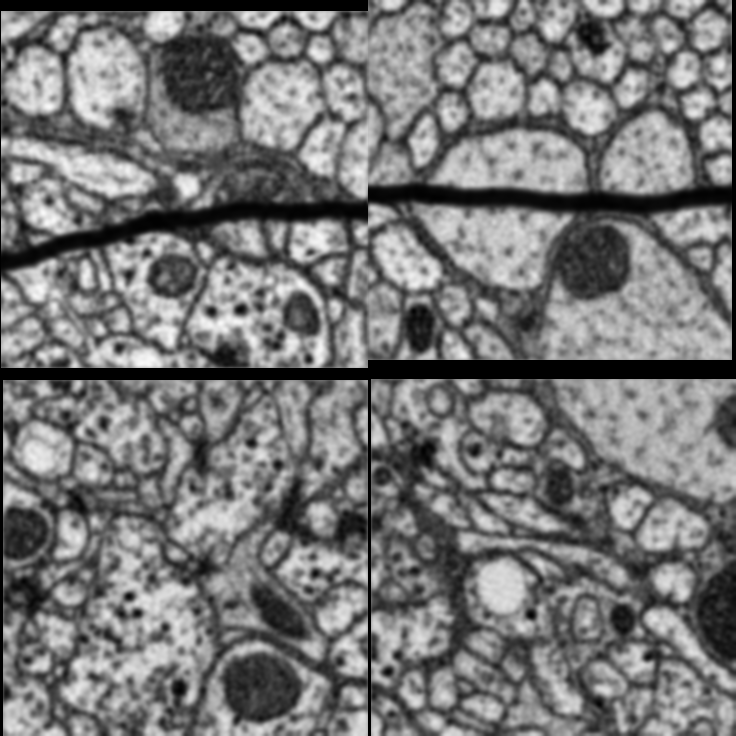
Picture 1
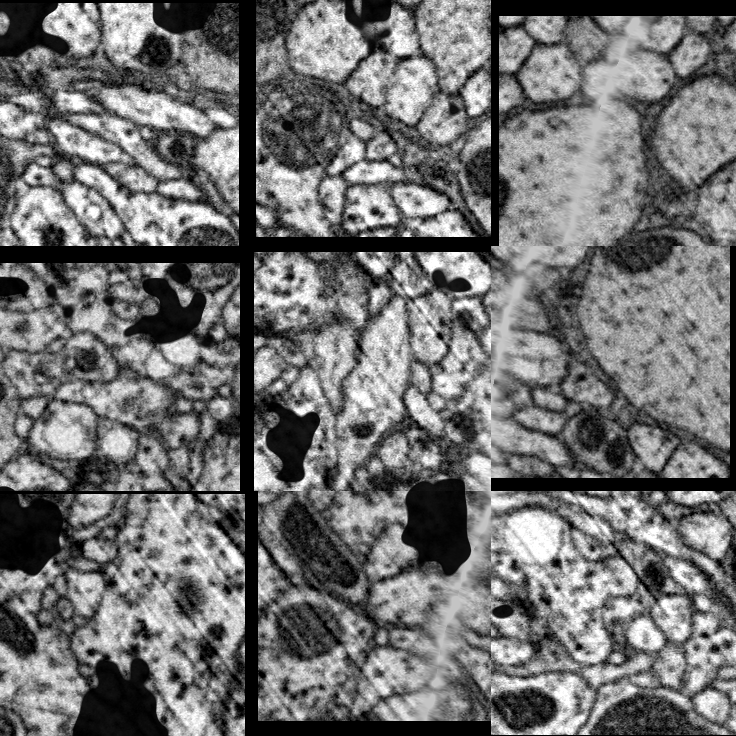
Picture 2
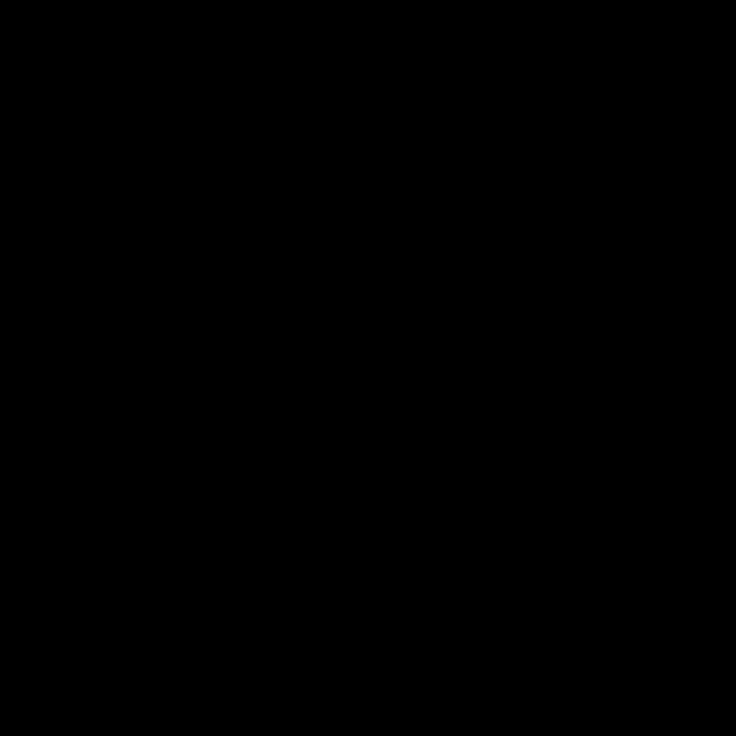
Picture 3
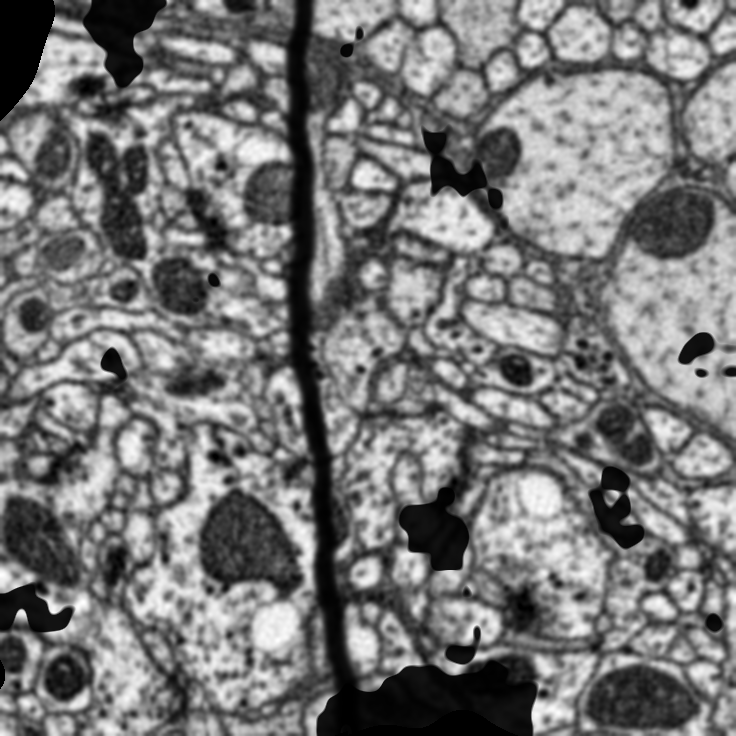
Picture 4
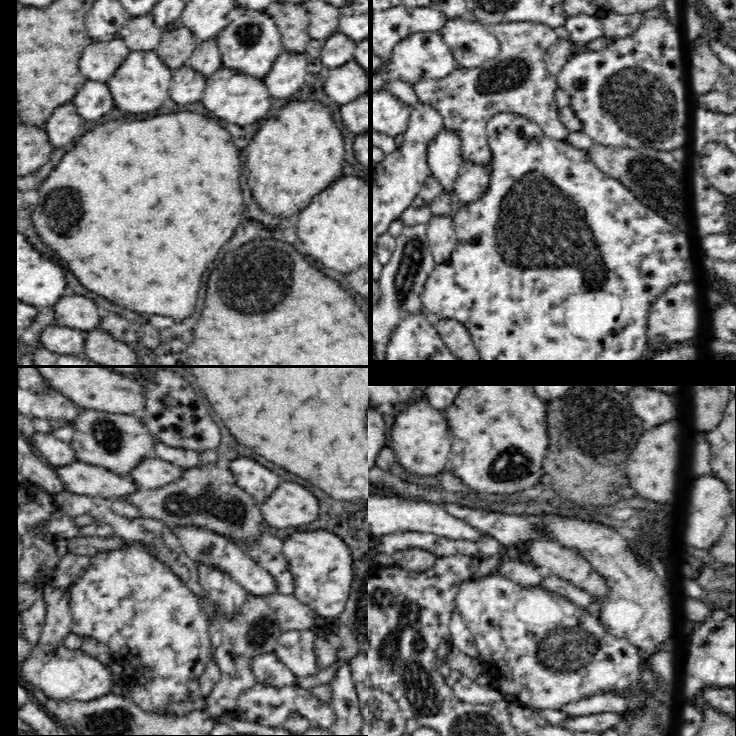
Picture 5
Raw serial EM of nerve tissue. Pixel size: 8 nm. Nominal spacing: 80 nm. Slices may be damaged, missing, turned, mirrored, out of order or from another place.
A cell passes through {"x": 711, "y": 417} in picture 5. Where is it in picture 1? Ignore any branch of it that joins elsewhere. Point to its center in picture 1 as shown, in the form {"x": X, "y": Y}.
{"x": 356, "y": 36}

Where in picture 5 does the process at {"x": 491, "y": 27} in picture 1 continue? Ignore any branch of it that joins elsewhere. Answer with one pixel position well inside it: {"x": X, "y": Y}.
{"x": 140, "y": 33}

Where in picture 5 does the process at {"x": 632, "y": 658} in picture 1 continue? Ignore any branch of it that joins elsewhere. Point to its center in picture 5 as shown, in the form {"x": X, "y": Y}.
{"x": 294, "y": 647}

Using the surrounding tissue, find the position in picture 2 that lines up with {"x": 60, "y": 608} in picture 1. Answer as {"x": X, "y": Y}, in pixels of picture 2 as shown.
{"x": 87, "y": 563}

